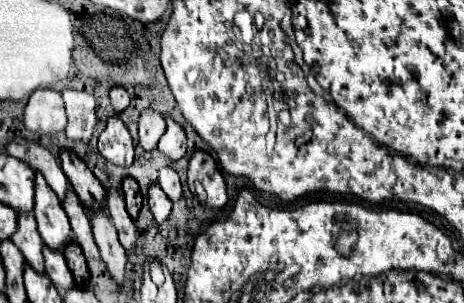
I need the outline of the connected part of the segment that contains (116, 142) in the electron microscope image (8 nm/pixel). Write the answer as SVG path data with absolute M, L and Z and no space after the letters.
M110 117L106 121L106 129L98 137L98 151L114 165L132 165L132 137L128 133L128 127L120 121L120 117Z

